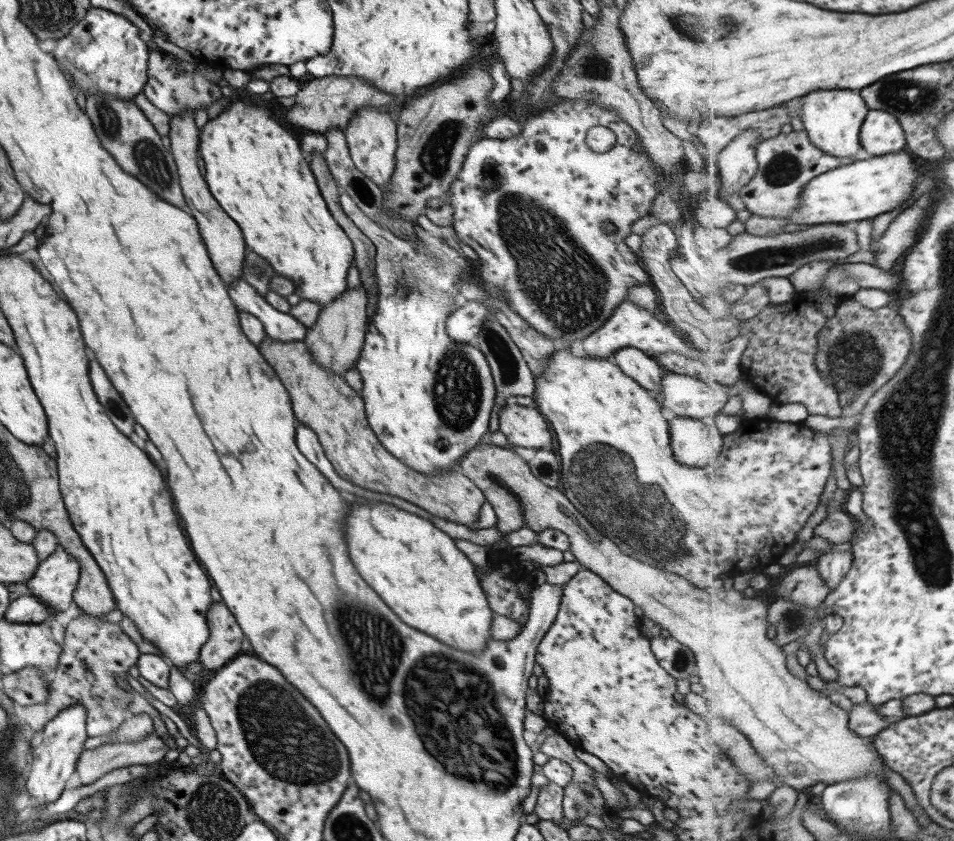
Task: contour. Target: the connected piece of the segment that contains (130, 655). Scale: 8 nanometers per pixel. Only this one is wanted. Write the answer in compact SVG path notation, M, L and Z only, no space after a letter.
M81 613L69 620L64 627L64 642L56 669L48 676L48 699L45 707L47 720L73 703L81 703L85 709L85 730L88 737L103 736L125 721L129 714L127 706L130 694L117 686L115 676L122 679L134 667L138 658L137 646L121 631L118 623L110 623Z

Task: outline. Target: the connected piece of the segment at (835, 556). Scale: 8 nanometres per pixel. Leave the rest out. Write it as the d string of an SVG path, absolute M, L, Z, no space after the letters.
M835 551L823 552L814 562L821 573L822 579L830 586L831 591L840 585L840 582L846 577L846 574L853 566L853 551Z

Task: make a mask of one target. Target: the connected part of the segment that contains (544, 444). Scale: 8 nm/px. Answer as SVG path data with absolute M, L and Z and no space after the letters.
M506 403L498 411L498 431L510 446L526 454L533 449L549 449L551 446L547 421L534 408Z

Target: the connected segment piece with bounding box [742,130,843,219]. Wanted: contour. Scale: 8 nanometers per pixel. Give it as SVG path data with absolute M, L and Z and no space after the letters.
M806 130L778 134L775 138L765 139L758 146L757 153L758 174L742 194L743 201L747 204L747 212L763 218L790 219L795 210L801 210L803 192L806 192L807 185L819 175L839 169L843 164L843 158L833 156L815 146Z

